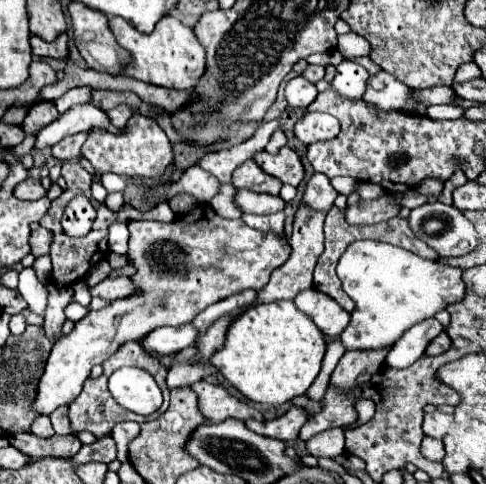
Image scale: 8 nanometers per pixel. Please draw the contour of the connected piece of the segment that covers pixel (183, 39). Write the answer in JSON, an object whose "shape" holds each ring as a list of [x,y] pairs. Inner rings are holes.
{"shape":[[[174,16],[162,18],[154,34],[142,34],[134,30],[130,24],[124,24],[122,18],[112,18],[110,28],[122,48],[132,54],[132,62],[126,66],[124,74],[132,76],[140,82],[174,88],[174,90],[194,90],[200,78],[206,72],[206,50],[198,42],[192,28],[178,22]]]}

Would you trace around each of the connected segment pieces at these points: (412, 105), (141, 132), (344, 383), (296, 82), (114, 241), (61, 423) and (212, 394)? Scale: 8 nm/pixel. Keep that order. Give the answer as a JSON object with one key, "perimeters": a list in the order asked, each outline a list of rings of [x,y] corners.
{"perimeters":[[[[380,70],[370,76],[366,82],[366,92],[362,100],[374,108],[378,114],[384,112],[404,112],[404,114],[420,114],[426,116],[428,104],[416,100],[412,96],[412,88],[400,82],[394,74]]],[[[134,114],[128,120],[126,132],[120,134],[120,136],[108,134],[108,132],[104,132],[100,128],[94,128],[90,138],[86,140],[86,144],[82,148],[82,156],[86,160],[90,160],[90,164],[96,168],[98,174],[114,172],[114,174],[128,176],[128,178],[134,178],[134,176],[140,176],[140,178],[158,178],[158,176],[164,174],[164,170],[174,160],[170,140],[166,138],[164,130],[152,118],[140,116],[140,114]]],[[[392,346],[382,348],[382,350],[348,350],[340,358],[336,370],[332,372],[330,382],[334,382],[334,386],[342,386],[342,388],[350,388],[350,386],[358,386],[362,382],[368,382],[372,378],[372,374],[378,370],[378,366],[382,366],[382,362],[384,362],[384,358],[386,358],[386,354],[388,354],[390,348]]],[[[296,76],[286,84],[286,100],[292,108],[308,108],[316,100],[316,86],[304,76]]],[[[126,224],[110,226],[110,250],[120,256],[128,256],[128,228]]],[[[66,406],[54,410],[54,414],[50,414],[50,420],[56,434],[70,434],[70,420],[66,418]]],[[[200,380],[192,386],[198,394],[198,400],[200,400],[200,410],[202,414],[208,418],[208,422],[212,424],[218,424],[218,422],[224,422],[228,418],[236,418],[236,420],[264,420],[264,416],[248,406],[246,402],[238,400],[236,396],[232,396],[226,388],[222,386],[216,386],[216,384],[210,384],[206,380]]]]}

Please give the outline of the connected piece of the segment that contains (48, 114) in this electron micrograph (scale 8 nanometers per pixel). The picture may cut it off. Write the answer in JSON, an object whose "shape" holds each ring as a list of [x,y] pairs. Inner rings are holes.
{"shape":[[[40,102],[38,106],[32,106],[32,110],[28,112],[24,124],[22,124],[22,130],[26,134],[32,134],[32,132],[38,132],[42,130],[44,126],[48,126],[52,120],[56,120],[60,114],[56,110],[56,106],[52,102]]]}

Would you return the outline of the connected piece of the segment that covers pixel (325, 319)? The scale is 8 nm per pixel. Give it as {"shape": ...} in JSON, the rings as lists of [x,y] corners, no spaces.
{"shape":[[[308,288],[302,294],[298,294],[298,298],[294,298],[294,304],[302,312],[306,312],[328,338],[340,336],[350,322],[350,313],[338,306],[330,296],[314,288]]]}

